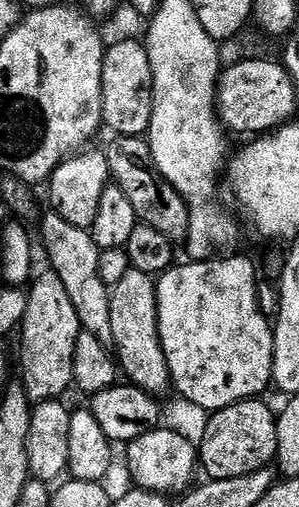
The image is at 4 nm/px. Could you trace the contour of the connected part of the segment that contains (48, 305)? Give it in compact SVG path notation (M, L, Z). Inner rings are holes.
M52 271L39 273L36 274L37 282L35 277L27 289L26 315L19 326L21 353L33 365L68 366L75 355L76 340L82 332L79 315L75 315L75 303L71 303L71 295L67 295L63 279Z

